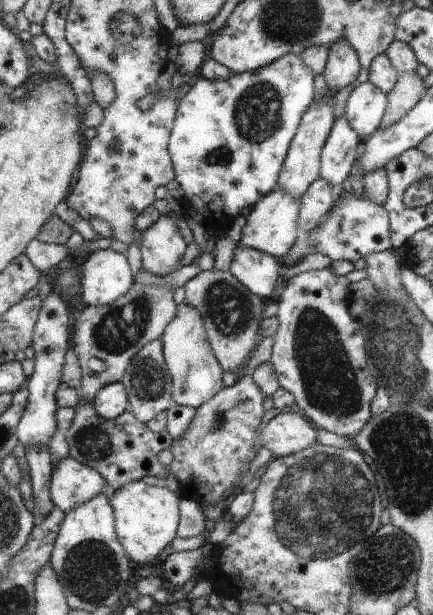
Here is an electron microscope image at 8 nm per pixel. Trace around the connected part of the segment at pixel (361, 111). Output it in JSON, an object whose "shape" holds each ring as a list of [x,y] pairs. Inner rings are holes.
{"shape":[[[366,81],[350,91],[344,105],[343,118],[360,138],[366,139],[379,128],[387,104],[383,91]]]}

